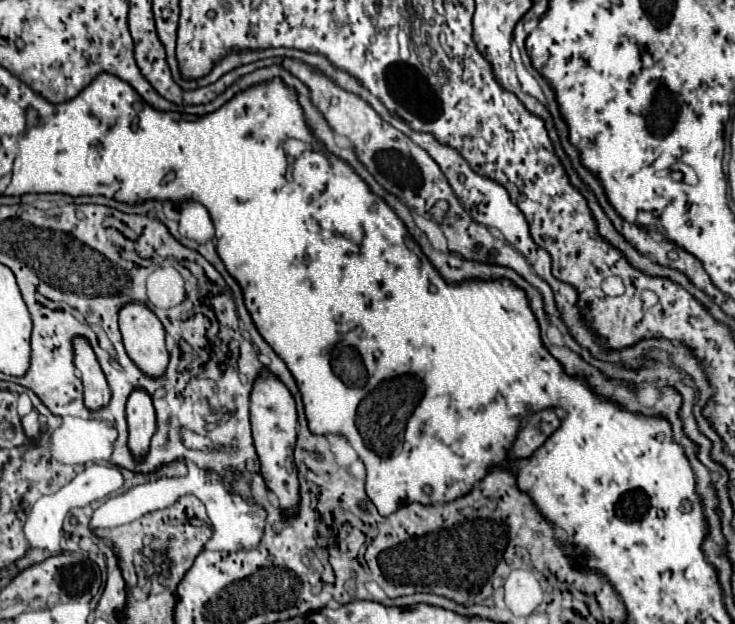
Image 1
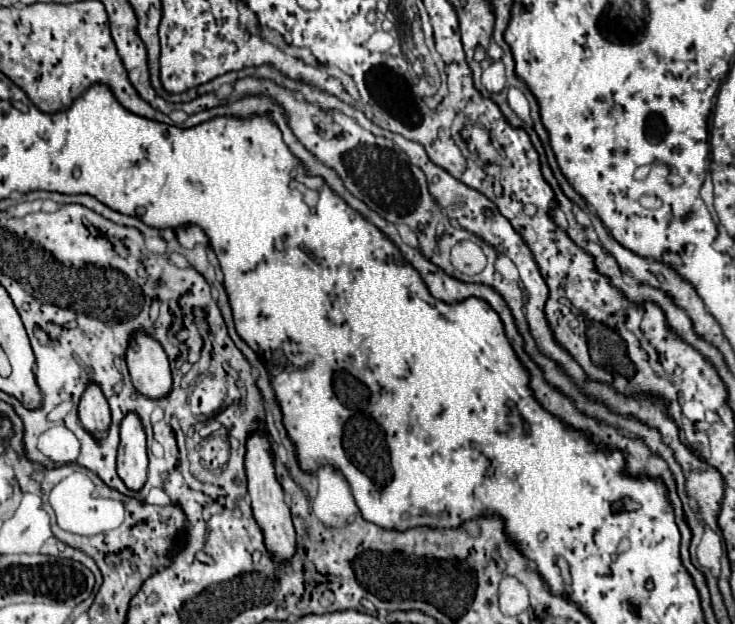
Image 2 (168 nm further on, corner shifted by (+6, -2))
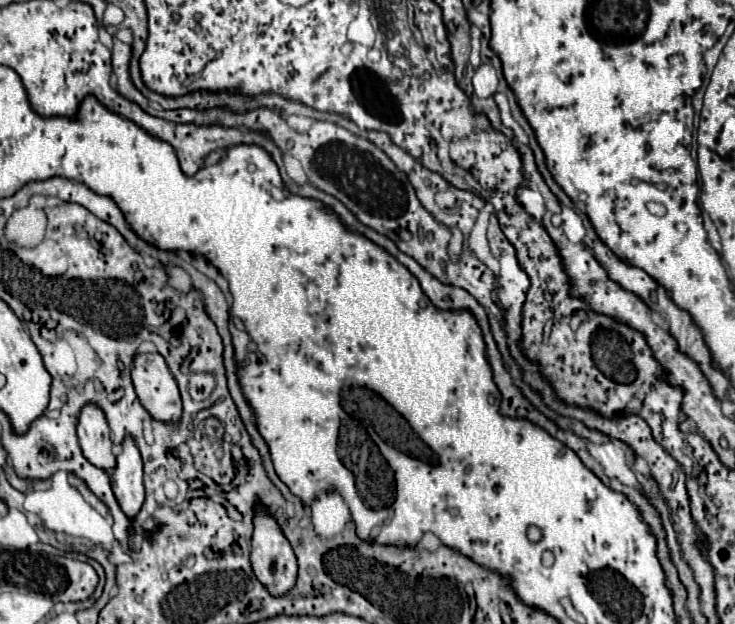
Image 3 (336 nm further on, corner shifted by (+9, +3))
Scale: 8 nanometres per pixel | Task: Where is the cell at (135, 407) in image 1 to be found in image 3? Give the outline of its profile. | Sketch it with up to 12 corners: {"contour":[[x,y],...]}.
{"contour":[[124,437],[112,491],[128,517],[144,503],[142,455]]}

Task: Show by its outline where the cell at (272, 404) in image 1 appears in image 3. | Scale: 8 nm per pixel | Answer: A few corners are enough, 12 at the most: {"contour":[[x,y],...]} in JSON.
{"contour":[[254,505],[252,569],[272,595],[288,593],[296,555],[266,505]]}

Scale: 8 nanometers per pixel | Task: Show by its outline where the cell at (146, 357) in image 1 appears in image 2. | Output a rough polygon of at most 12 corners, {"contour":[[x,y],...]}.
{"contour":[[133,336],[127,368],[137,392],[169,396],[173,380],[163,346]]}

